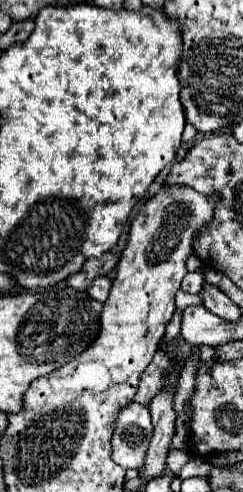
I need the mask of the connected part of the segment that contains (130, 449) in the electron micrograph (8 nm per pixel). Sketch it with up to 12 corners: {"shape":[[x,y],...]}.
{"shape":[[125,405],[115,421],[111,459],[141,469],[153,425],[149,409]]}

